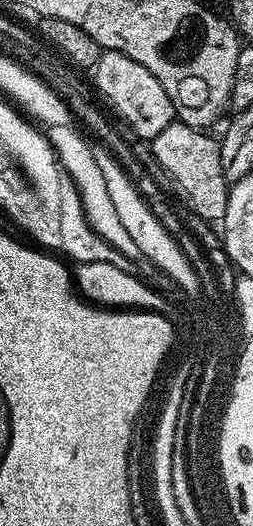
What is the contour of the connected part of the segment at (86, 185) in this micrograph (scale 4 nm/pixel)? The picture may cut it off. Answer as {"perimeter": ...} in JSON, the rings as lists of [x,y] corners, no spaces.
{"perimeter":[[[75,126],[72,128],[55,128],[55,132],[45,132],[45,136],[59,159],[60,165],[68,172],[72,182],[76,184],[89,226],[105,242],[109,242],[109,246],[117,246],[117,250],[121,250],[121,254],[125,254],[125,258],[133,258],[133,262],[144,262],[137,242],[133,242],[132,236],[125,231],[121,217],[118,216],[117,209],[113,207],[105,177],[102,176],[100,168],[97,167],[97,158],[93,158],[93,147],[90,143],[86,144],[83,141],[83,136],[78,132],[78,129]]]}

